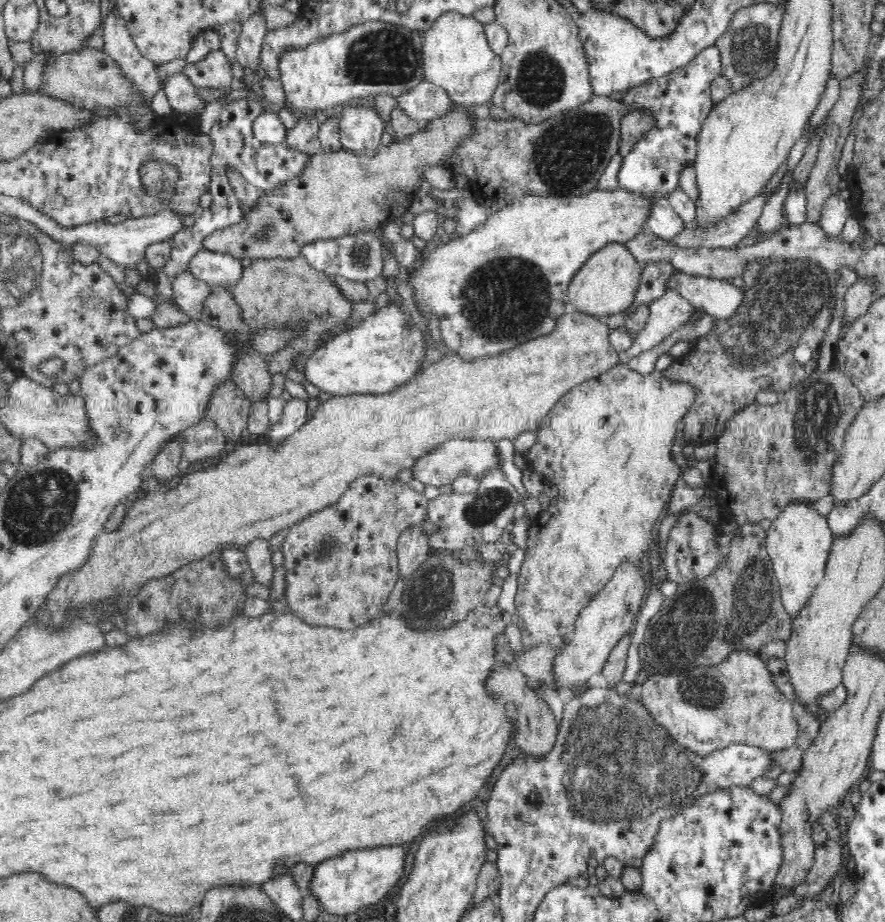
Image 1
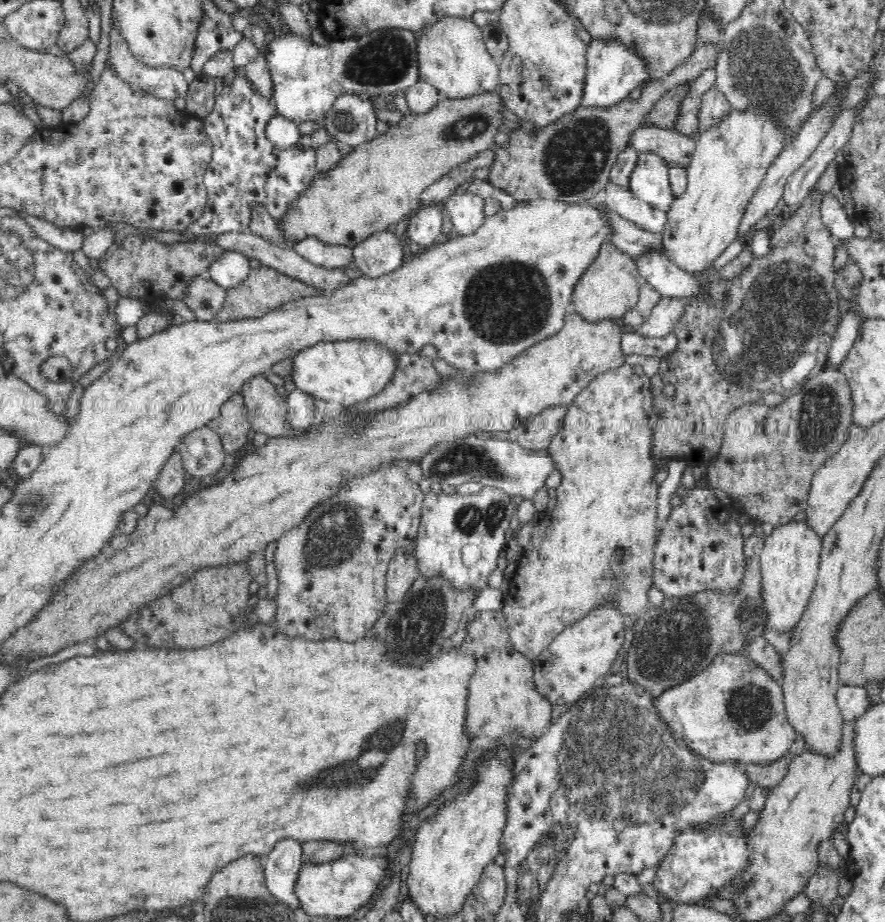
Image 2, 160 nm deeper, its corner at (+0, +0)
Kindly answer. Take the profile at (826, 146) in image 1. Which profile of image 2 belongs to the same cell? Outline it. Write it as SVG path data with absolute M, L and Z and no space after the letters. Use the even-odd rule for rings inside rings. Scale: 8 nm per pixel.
M816 191L806 198L806 203L788 219L782 220L778 228L773 232L771 240L771 249L763 257L753 256L750 263L750 274L746 278L737 278L724 283L723 280L717 279L712 284L711 299L709 302L704 301L702 297L692 296L685 300L686 306L676 324L674 324L674 336L677 337L677 346L672 352L666 354L659 360L659 369L650 379L650 396L656 410L658 410L657 426L653 431L653 456L654 459L665 459L669 462L686 462L688 466L710 466L722 452L723 428L728 416L733 410L746 406L748 403L754 403L762 406L762 398L768 392L777 392L785 395L787 392L793 392L804 382L811 374L817 375L825 369L826 350L830 348L834 333L839 325L840 312L838 311L838 302L840 297L834 289L834 251L836 240L832 237L829 228L823 223L820 216L819 203L821 194Z

